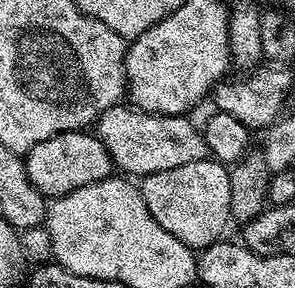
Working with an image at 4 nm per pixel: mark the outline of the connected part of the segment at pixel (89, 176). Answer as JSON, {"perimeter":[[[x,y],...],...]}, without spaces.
{"perimeter":[[[88,130],[68,131],[47,137],[47,141],[36,143],[23,158],[31,185],[35,185],[37,192],[46,197],[66,195],[75,189],[83,189],[83,185],[110,178],[115,171],[107,149],[103,149],[103,141],[99,141],[96,134]]]}

